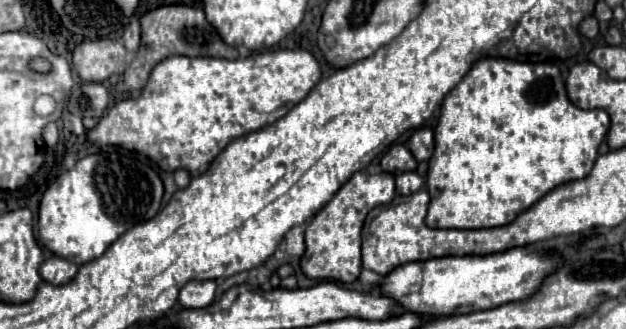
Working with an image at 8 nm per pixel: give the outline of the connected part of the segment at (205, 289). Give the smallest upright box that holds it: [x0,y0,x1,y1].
[178,280,216,308]

